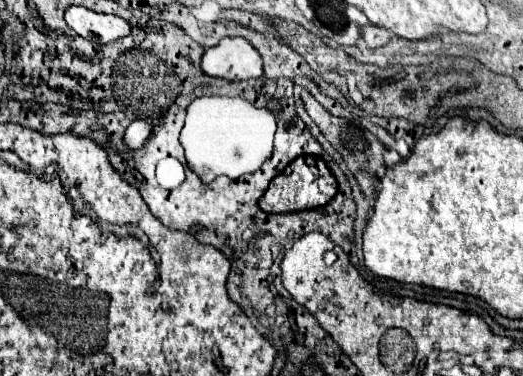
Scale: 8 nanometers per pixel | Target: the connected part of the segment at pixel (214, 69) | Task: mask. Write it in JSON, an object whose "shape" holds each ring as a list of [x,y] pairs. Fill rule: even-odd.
{"shape":[[[223,38],[217,46],[207,48],[201,68],[207,76],[229,82],[263,76],[263,60],[245,38]]]}

